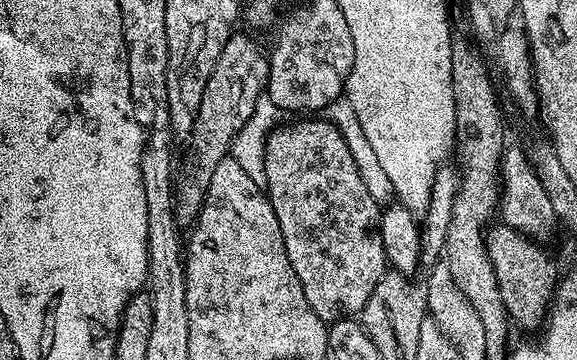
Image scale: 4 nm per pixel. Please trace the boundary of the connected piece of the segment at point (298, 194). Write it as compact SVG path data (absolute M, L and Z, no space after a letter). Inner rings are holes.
M297 119L294 125L278 124L277 128L265 140L265 183L264 190L271 207L275 211L275 219L279 219L279 231L283 231L283 243L287 247L287 259L291 259L291 267L295 267L295 275L299 275L299 283L303 283L303 295L307 295L307 303L311 303L311 311L319 315L327 323L342 321L344 317L356 318L361 309L371 299L371 291L375 291L375 283L387 272L387 262L383 251L383 241L379 239L377 218L379 206L371 195L367 195L367 187L363 187L363 179L359 176L359 167L355 167L355 159L351 159L351 151L343 139L343 135L329 120Z

